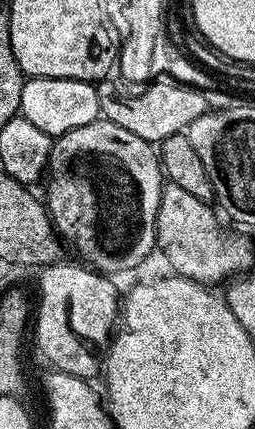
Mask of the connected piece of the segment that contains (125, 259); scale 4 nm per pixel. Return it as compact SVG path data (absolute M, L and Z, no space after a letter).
M96 118L91 124L79 124L77 130L56 135L46 163L47 196L45 207L56 232L75 247L84 265L96 272L116 274L135 268L147 255L156 251L155 219L165 187L165 175L160 167L160 153L156 145L145 138L137 138L125 126Z

